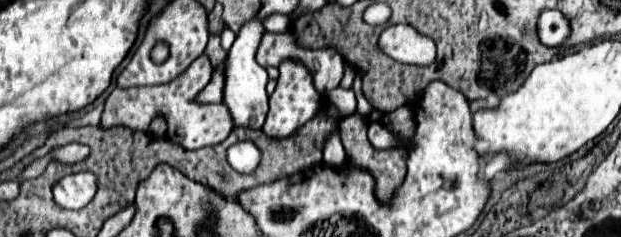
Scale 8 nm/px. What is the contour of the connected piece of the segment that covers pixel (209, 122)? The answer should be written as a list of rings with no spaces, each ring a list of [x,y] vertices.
[[[200,55],[182,75],[178,75],[170,83],[150,85],[150,87],[130,87],[130,89],[116,87],[104,103],[100,127],[102,129],[128,127],[132,131],[146,131],[150,121],[162,113],[168,121],[166,136],[172,143],[188,151],[214,145],[214,141],[218,143],[228,137],[232,129],[232,117],[228,115],[228,109],[224,107],[224,103],[218,103],[218,105],[194,103],[194,97],[198,95],[198,91],[202,91],[208,85],[210,77],[212,77],[212,65],[206,55]]]

